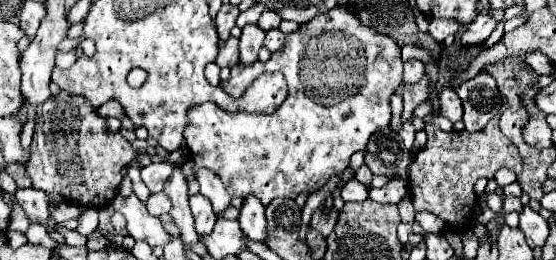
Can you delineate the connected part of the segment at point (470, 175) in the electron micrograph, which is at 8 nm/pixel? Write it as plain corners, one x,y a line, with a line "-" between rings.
427,123
427,145
415,155
409,167
407,187
417,211
431,211
449,227
459,231
469,231
475,225
475,205
477,195
473,185
479,177
493,177
501,167
515,173
521,171
521,157
515,143
503,137
497,125
487,125
479,133
445,133
439,127

